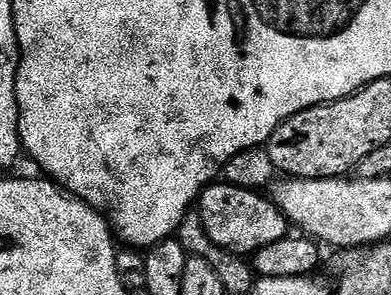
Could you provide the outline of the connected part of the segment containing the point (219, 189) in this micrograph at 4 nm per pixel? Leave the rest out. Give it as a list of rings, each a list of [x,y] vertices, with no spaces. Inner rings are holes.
[[[226,181],[210,183],[200,193],[197,212],[205,225],[205,233],[209,233],[211,243],[240,257],[254,256],[255,252],[287,238],[289,234],[287,219],[266,194],[241,189]]]

